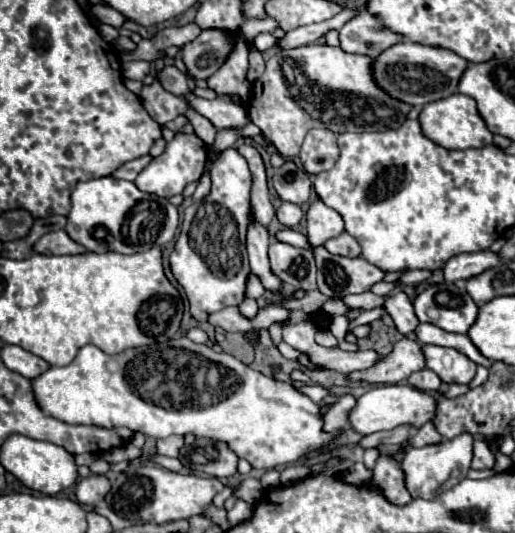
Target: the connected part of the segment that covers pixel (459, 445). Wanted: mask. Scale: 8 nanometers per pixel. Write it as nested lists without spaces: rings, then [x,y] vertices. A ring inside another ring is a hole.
[[[464,434],[464,436],[456,436],[456,440],[444,440],[440,444],[432,444],[432,446],[424,446],[424,448],[408,448],[406,456],[400,462],[400,468],[404,472],[404,482],[406,482],[410,496],[434,500],[440,492],[450,490],[460,480],[464,480],[470,470],[472,442],[474,442],[474,438]]]

